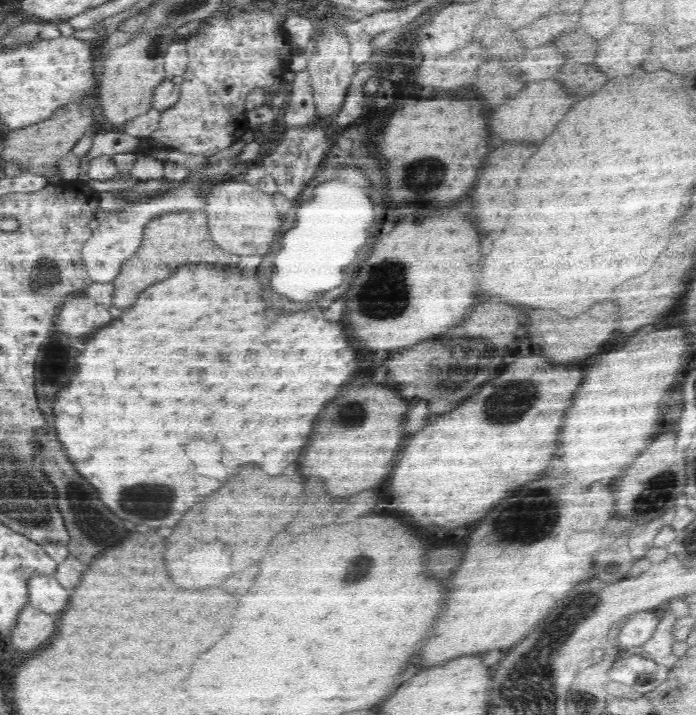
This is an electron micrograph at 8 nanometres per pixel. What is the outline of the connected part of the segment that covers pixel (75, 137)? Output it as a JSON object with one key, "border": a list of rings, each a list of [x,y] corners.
{"border":[[[70,104],[70,106],[62,106],[62,110],[56,110],[52,118],[42,120],[38,124],[25,126],[21,129],[11,129],[10,134],[6,135],[4,140],[4,148],[2,148],[2,158],[5,167],[12,172],[28,172],[49,175],[57,170],[56,162],[66,157],[68,151],[85,135],[72,134],[78,130],[84,130],[84,120],[88,122],[88,126],[92,126],[94,118],[92,118],[92,108],[88,108],[88,104]]]}

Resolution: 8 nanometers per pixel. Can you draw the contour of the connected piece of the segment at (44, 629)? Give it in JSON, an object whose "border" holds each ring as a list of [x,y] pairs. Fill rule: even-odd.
{"border":[[[28,604],[20,610],[16,626],[8,633],[14,650],[34,653],[49,643],[56,630],[57,616],[46,614]]]}

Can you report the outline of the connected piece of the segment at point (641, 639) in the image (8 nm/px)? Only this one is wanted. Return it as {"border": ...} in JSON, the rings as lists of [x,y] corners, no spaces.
{"border":[[[642,611],[621,622],[621,631],[615,644],[620,650],[628,650],[638,644],[644,644],[657,629],[658,616],[652,611]]]}

